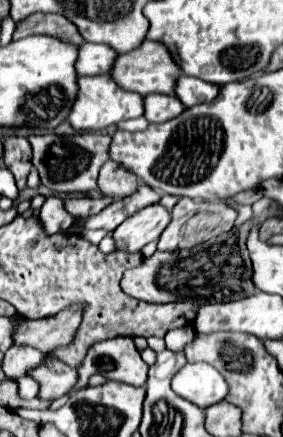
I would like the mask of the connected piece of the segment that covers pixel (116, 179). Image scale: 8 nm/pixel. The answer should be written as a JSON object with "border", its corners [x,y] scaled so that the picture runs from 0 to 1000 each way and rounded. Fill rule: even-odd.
{"border":[[[385,366],[364,375],[364,384],[350,394],[343,426],[364,449],[442,453],[484,435],[484,407],[463,394],[435,389],[435,380]]]}

